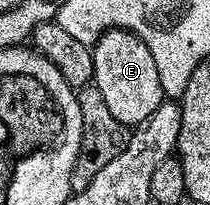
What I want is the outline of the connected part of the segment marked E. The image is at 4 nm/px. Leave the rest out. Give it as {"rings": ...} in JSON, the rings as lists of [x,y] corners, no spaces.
{"rings":[[[108,30],[92,47],[92,55],[94,85],[98,92],[102,92],[102,100],[106,100],[106,108],[110,108],[114,120],[123,126],[141,126],[166,101],[150,48],[146,48],[146,44],[142,44],[142,40],[130,31]]]}

